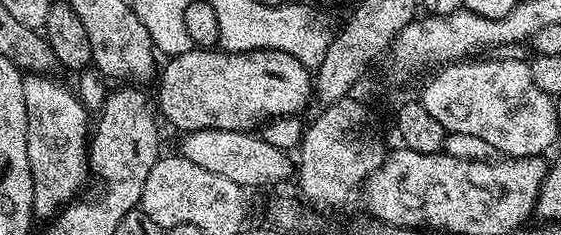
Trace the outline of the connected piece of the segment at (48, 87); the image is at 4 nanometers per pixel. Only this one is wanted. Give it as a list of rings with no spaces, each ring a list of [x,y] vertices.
[[[29,73],[24,76],[23,85],[23,101],[27,109],[27,157],[33,182],[33,214],[37,217],[56,216],[66,204],[78,198],[77,190],[91,174],[87,146],[91,139],[91,119],[88,119],[85,106],[72,90],[69,92],[49,78],[53,77],[45,73]]]

